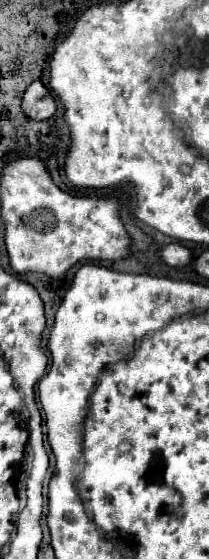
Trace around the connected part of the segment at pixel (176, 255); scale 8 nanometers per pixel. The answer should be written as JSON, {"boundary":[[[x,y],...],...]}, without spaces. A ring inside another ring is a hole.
{"boundary":[[[168,244],[162,248],[162,258],[168,266],[188,266],[192,262],[192,250],[182,244]]]}

